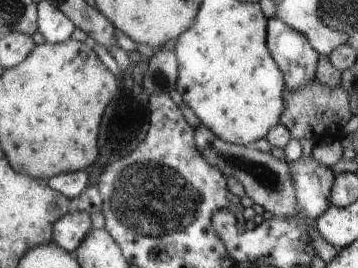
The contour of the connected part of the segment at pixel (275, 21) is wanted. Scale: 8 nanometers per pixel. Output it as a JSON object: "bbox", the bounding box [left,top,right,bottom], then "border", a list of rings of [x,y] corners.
{"bbox":[268,17,320,91],"border":[[[276,17],[269,20],[268,33],[269,50],[285,77],[285,88],[295,91],[314,81],[320,54],[307,36]]]}

